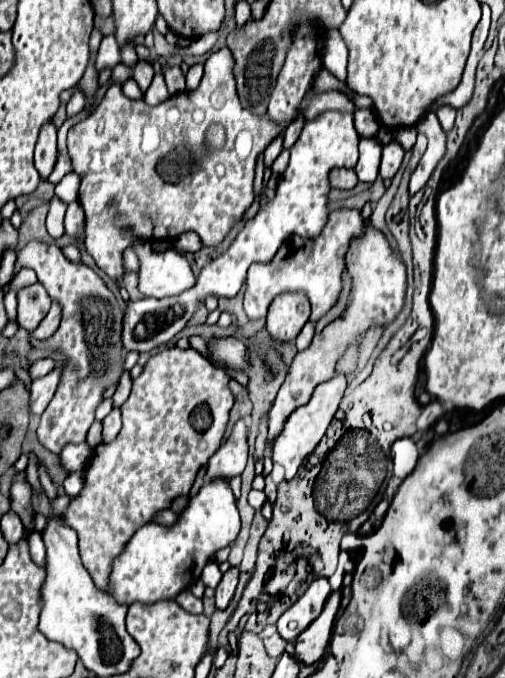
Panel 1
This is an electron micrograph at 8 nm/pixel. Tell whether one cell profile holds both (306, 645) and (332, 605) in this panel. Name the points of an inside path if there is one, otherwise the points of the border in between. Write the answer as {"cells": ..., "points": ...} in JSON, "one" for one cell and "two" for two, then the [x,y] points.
{"cells":"one","points":[[322,627]]}

